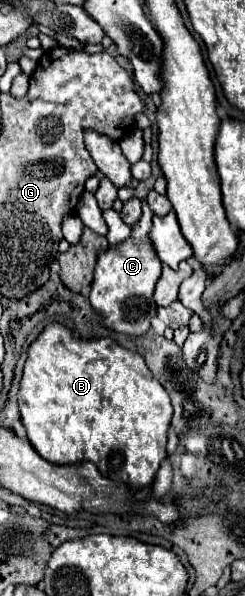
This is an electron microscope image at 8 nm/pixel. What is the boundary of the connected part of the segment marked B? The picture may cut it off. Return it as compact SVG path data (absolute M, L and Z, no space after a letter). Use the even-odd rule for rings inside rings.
M50 323L28 347L28 359L18 391L18 407L32 447L50 463L70 465L92 461L112 481L142 489L154 483L160 461L166 457L166 431L172 419L168 393L146 367L140 353L118 345L110 337L78 339L60 325Z

